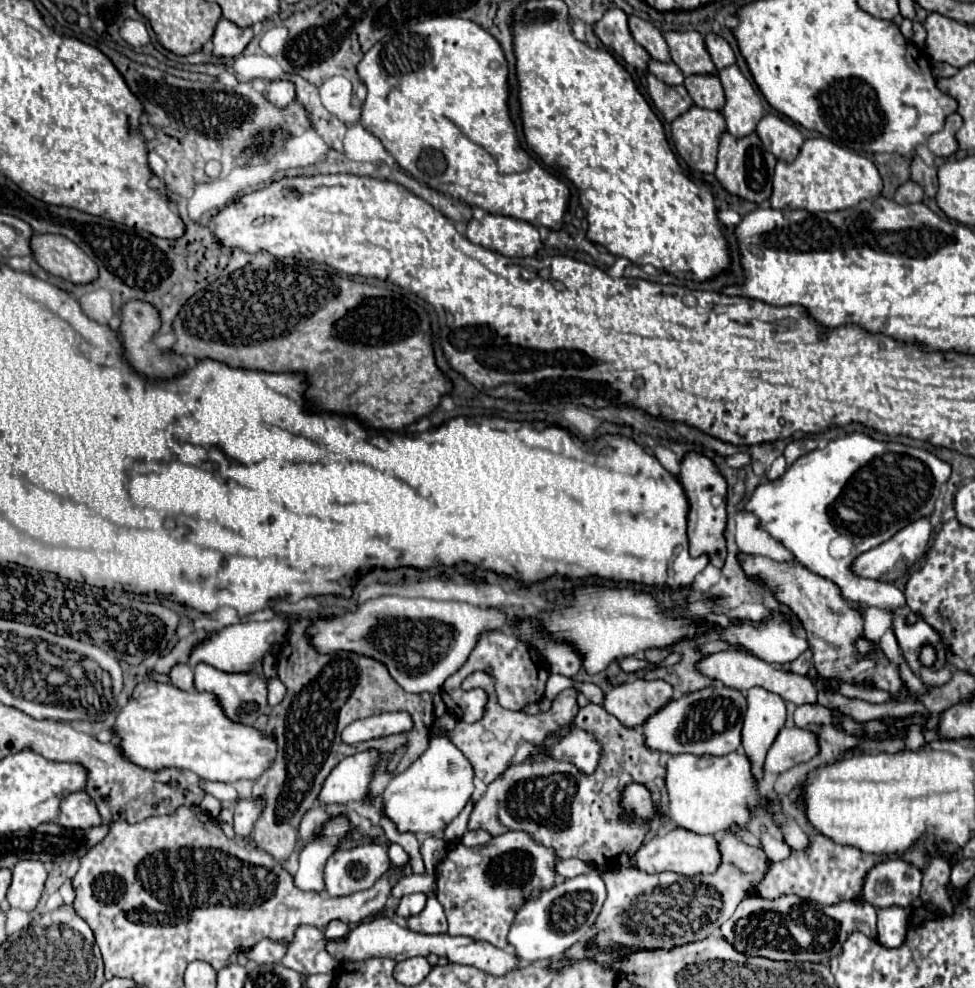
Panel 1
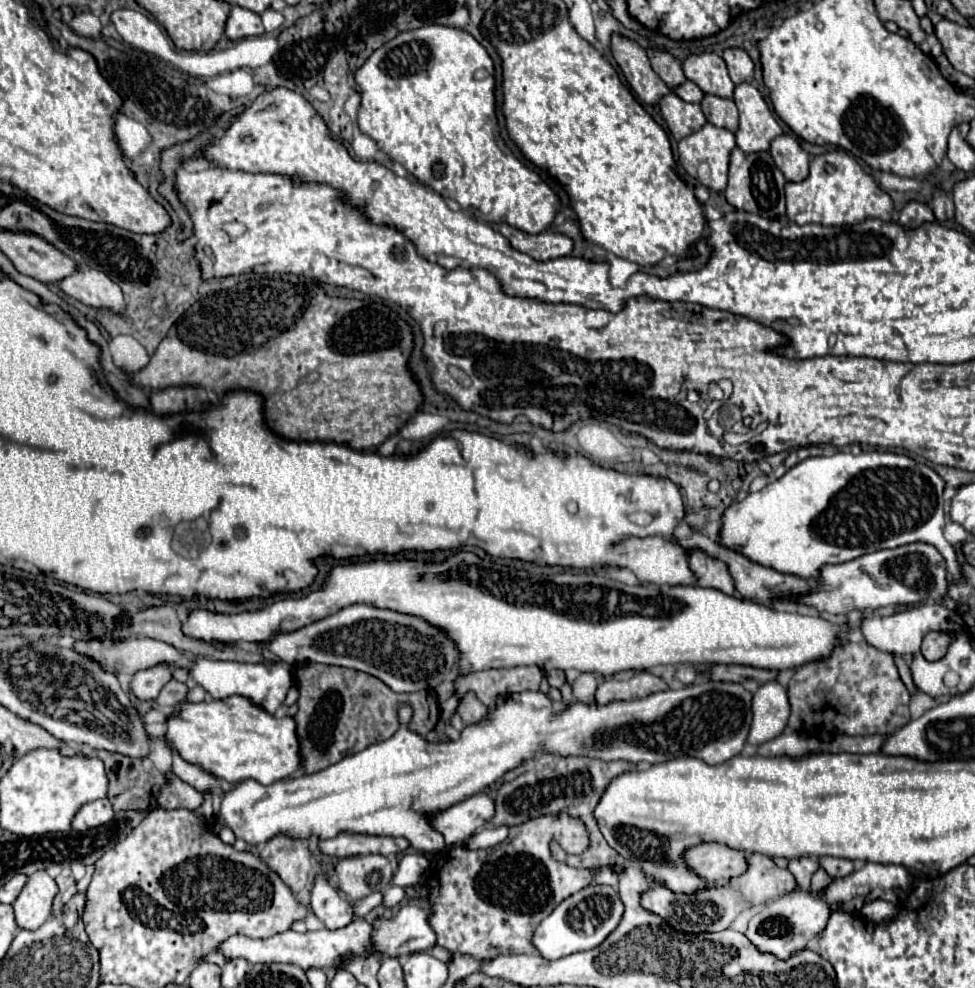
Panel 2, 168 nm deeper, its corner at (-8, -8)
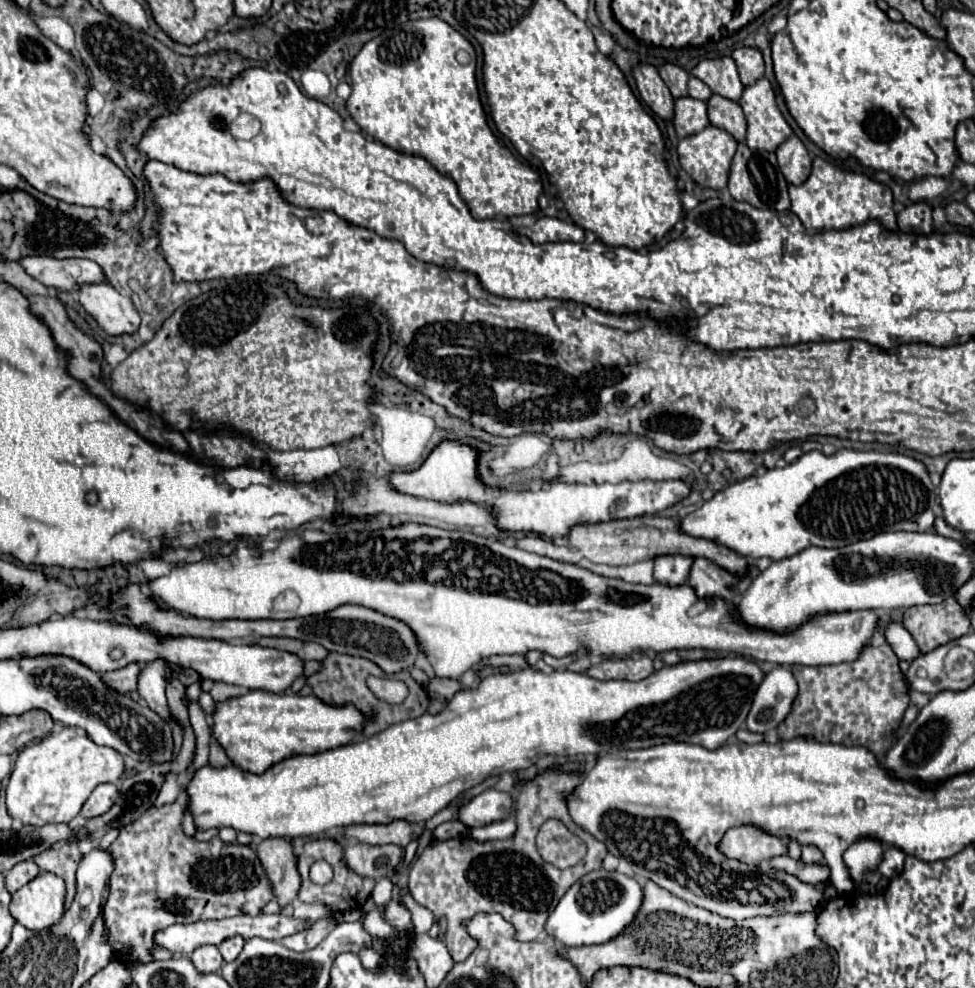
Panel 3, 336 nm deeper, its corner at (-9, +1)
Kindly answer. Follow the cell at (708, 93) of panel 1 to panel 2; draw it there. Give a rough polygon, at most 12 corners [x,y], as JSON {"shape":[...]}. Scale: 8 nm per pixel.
{"shape":[[707,94],[701,108],[707,122],[737,130],[733,100]]}

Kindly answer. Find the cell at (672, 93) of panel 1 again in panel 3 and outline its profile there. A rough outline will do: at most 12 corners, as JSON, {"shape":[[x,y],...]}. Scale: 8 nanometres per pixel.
{"shape":[[692,97],[674,101],[678,137],[710,125],[706,103]]}

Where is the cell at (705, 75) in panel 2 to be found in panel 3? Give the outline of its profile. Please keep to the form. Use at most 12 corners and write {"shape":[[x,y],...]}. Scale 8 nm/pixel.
{"shape":[[728,55],[700,61],[692,75],[738,101],[744,85]]}

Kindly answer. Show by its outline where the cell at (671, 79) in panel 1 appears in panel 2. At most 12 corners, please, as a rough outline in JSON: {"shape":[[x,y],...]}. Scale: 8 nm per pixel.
{"shape":[[687,80],[675,92],[685,102],[699,104],[703,94],[693,82]]}

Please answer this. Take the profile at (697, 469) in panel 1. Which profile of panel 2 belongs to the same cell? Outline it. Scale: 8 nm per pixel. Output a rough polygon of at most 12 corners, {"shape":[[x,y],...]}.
{"shape":[[689,554],[697,586],[733,596],[733,578],[721,560]]}

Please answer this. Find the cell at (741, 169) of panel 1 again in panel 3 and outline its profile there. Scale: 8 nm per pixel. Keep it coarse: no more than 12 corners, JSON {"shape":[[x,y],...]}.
{"shape":[[738,143],[728,191],[758,209],[790,209],[772,153]]}

